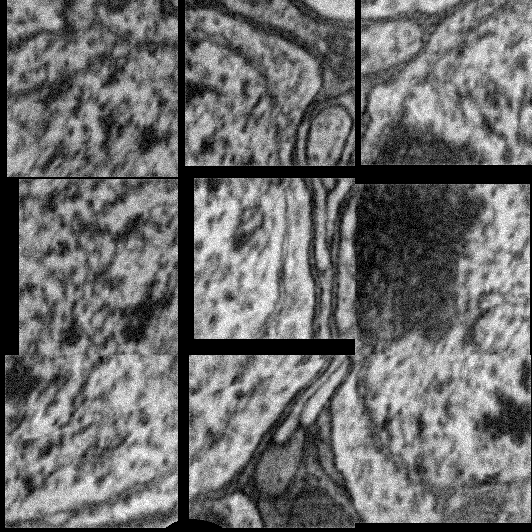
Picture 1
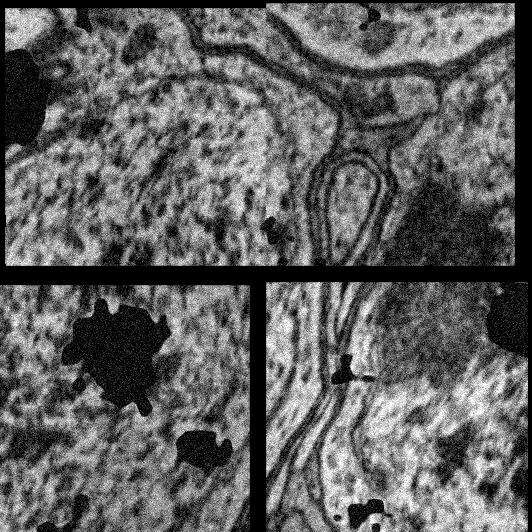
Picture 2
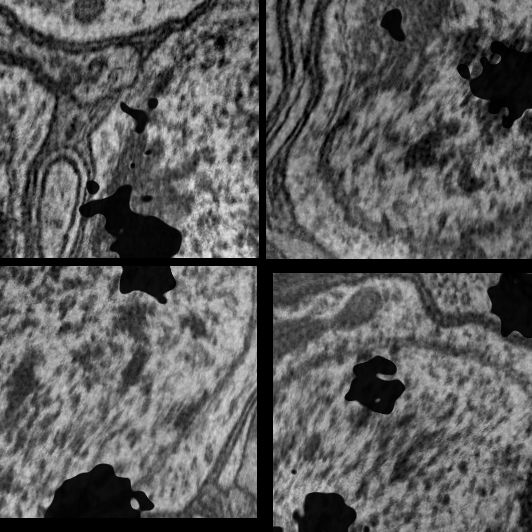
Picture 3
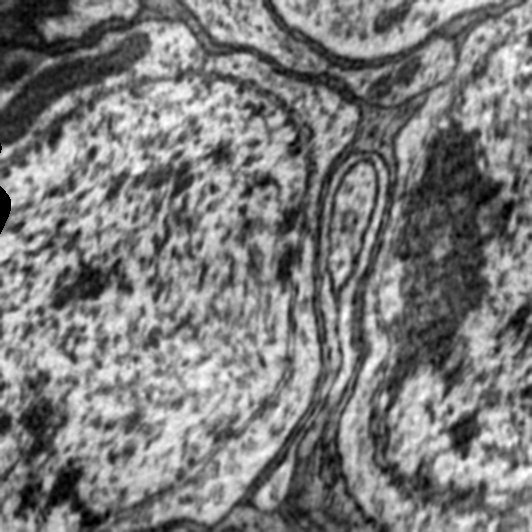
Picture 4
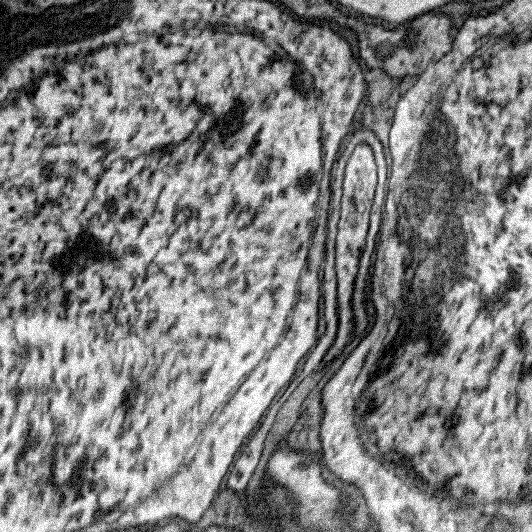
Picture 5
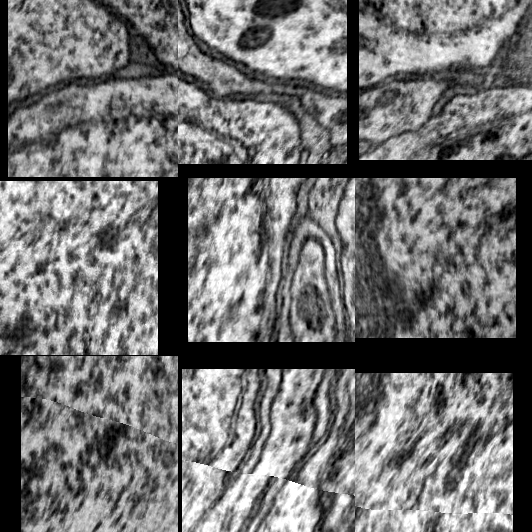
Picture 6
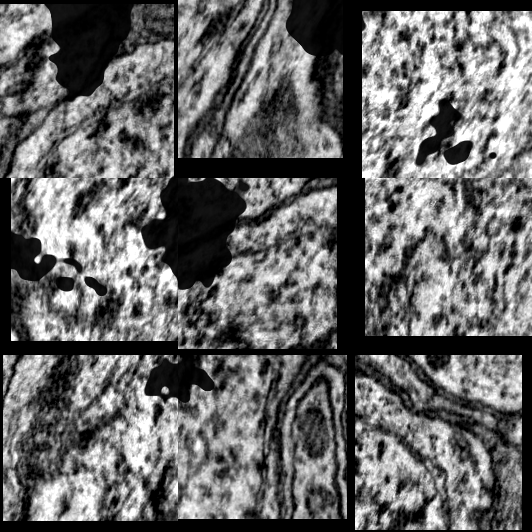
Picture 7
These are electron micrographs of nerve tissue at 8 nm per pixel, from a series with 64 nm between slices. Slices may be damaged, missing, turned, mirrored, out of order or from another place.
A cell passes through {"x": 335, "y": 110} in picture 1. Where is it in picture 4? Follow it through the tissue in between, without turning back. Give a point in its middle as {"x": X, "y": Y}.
{"x": 353, "y": 203}

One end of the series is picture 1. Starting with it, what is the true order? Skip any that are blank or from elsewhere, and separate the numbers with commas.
1, 2, 3, 4, 5, 6, 7

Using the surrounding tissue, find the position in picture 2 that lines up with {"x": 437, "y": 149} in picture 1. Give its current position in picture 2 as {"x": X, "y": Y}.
{"x": 457, "y": 213}

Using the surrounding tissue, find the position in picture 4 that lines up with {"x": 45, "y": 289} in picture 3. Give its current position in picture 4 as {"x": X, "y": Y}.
{"x": 73, "y": 294}

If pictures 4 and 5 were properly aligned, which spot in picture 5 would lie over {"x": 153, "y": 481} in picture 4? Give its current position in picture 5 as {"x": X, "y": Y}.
{"x": 154, "y": 471}

